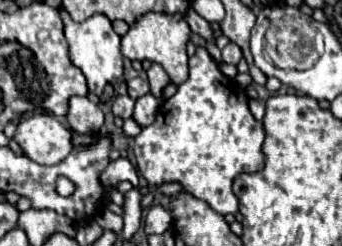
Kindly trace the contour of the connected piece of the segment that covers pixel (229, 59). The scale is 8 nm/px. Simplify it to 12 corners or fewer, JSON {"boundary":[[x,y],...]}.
{"boundary":[[229,43],[221,51],[223,63],[237,65],[241,61],[241,49]]}

